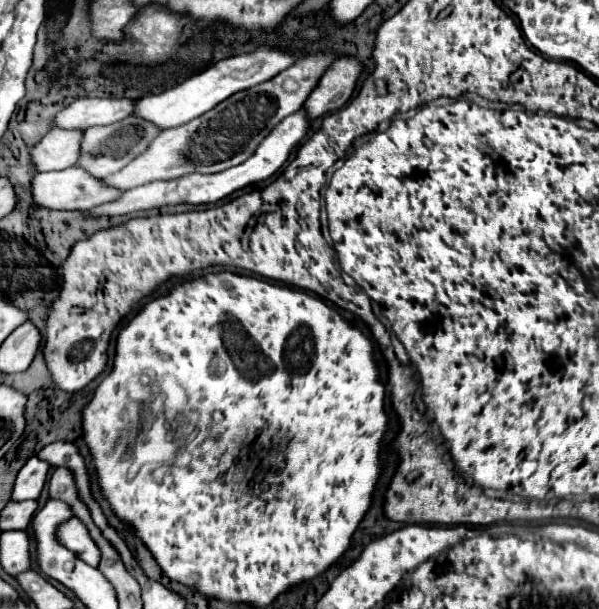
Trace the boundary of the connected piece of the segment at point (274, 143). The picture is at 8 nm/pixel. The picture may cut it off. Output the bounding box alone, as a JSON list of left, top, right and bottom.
[81,109,309,219]

